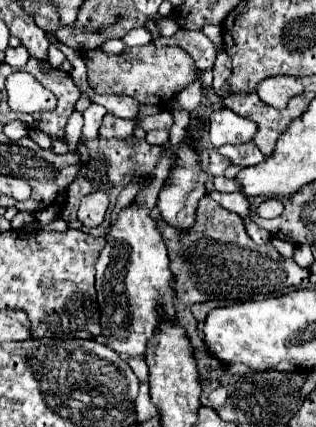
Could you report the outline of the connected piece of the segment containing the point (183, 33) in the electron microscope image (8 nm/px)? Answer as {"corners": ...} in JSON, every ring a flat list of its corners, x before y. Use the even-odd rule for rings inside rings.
{"corners":[[179,29,173,37,159,37,155,43,155,47,163,47,163,45,177,45,183,47,193,59,199,71,211,69,217,57,217,51,213,47,213,43,209,41,209,37,199,31,199,29]]}

